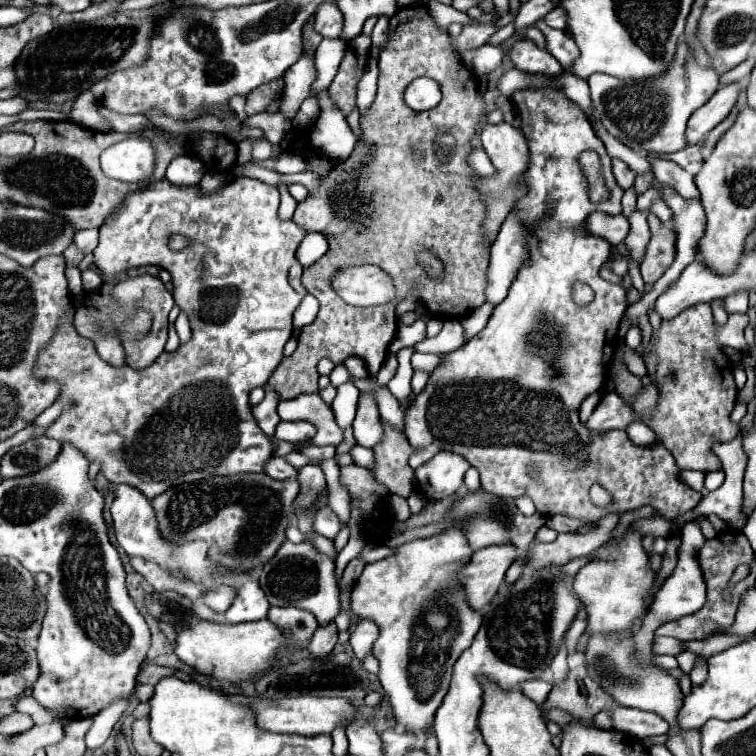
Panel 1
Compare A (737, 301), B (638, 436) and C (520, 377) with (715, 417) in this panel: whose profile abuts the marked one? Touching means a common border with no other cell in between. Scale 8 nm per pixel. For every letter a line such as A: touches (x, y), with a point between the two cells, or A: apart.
A: touches (738, 312)
B: touches (649, 427)
C: touches (671, 454)

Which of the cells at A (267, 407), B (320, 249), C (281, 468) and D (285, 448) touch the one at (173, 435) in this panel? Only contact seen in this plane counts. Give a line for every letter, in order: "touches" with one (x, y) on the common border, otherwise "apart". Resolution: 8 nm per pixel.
A: touches (257, 422)
B: touches (298, 245)
C: touches (265, 462)
D: touches (271, 444)

